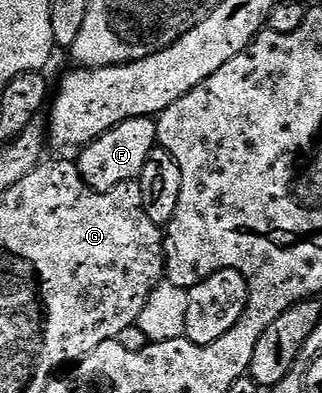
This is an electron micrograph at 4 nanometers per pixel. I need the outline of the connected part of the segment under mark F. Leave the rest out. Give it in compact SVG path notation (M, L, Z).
M153 117L128 119L100 135L92 143L82 146L76 164L84 183L101 193L120 187L120 183L137 181L144 171L144 163L153 155L158 145L158 123Z

